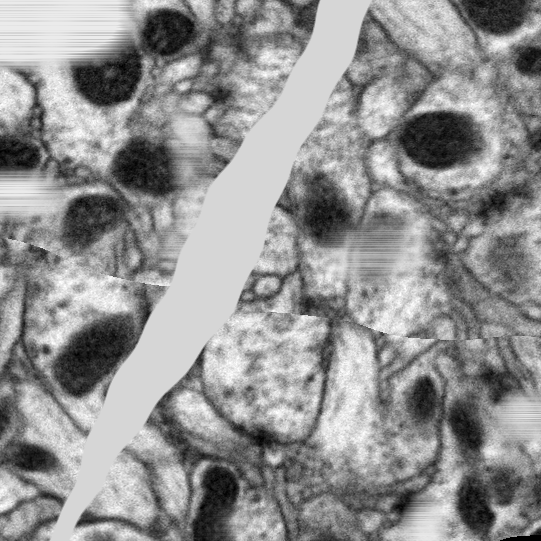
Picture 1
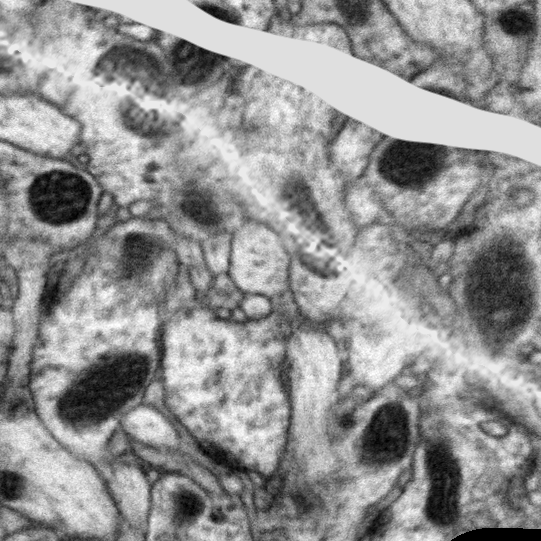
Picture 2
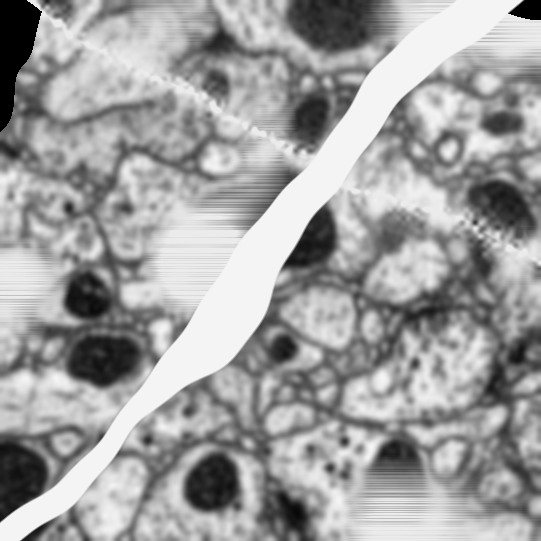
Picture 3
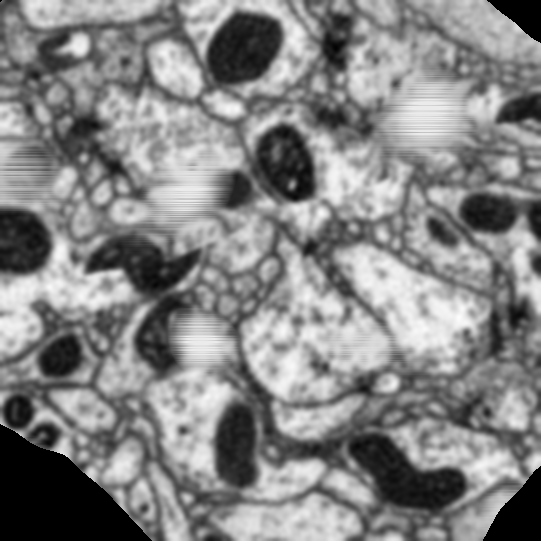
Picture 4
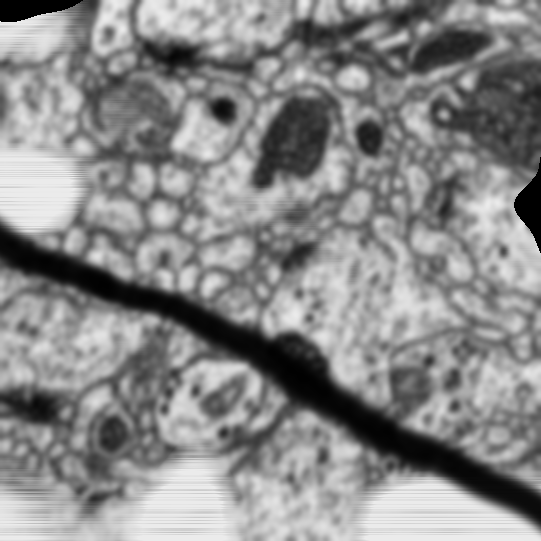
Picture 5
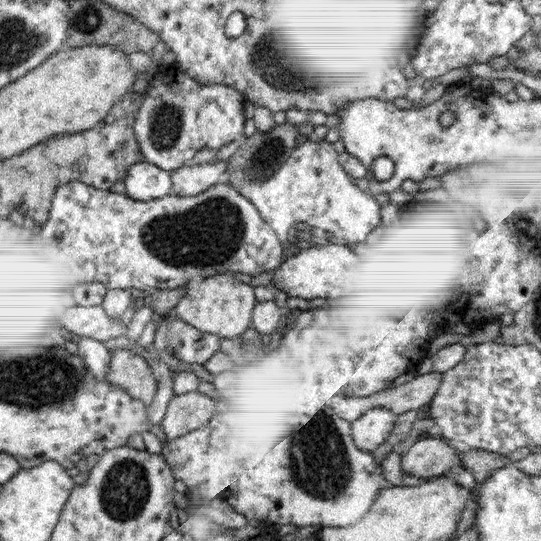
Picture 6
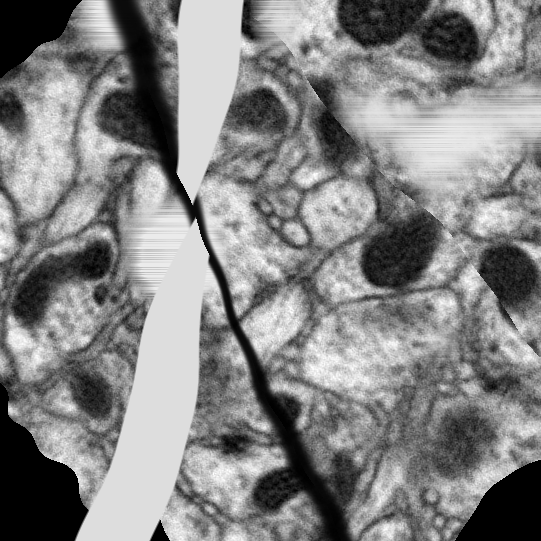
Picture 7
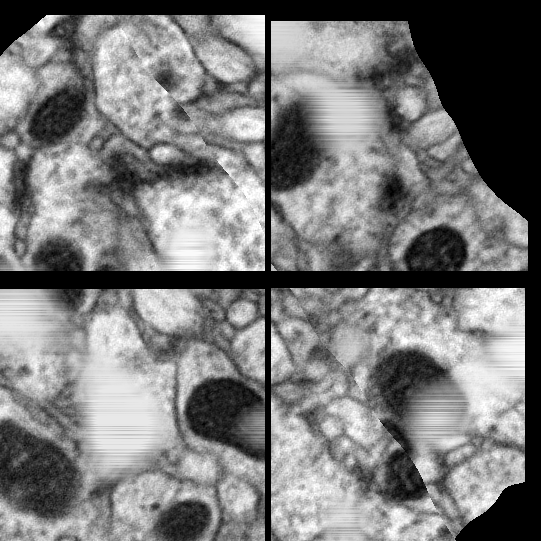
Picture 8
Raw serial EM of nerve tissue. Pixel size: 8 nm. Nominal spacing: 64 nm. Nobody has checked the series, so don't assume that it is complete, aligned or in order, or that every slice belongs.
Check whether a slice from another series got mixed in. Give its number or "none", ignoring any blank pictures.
5

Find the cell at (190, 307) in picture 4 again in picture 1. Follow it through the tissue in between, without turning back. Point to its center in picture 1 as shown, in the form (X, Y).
(90, 218)

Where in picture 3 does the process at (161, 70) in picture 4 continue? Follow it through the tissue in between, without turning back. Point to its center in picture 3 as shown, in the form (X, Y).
(216, 159)

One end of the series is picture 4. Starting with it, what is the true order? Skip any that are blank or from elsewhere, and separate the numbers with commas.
4, 1, 7, 2, 8, 6, 3

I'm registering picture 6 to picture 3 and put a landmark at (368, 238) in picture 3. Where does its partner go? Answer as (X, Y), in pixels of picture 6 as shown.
(274, 241)

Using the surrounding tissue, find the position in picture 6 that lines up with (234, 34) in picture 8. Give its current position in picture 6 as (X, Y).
(446, 482)

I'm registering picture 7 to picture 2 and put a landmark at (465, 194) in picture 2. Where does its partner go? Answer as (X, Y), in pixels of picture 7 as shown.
(515, 358)

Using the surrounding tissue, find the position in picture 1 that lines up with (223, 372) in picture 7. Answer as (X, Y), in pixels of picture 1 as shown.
(340, 462)

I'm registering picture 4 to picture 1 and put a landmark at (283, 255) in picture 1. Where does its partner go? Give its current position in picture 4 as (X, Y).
(257, 236)

